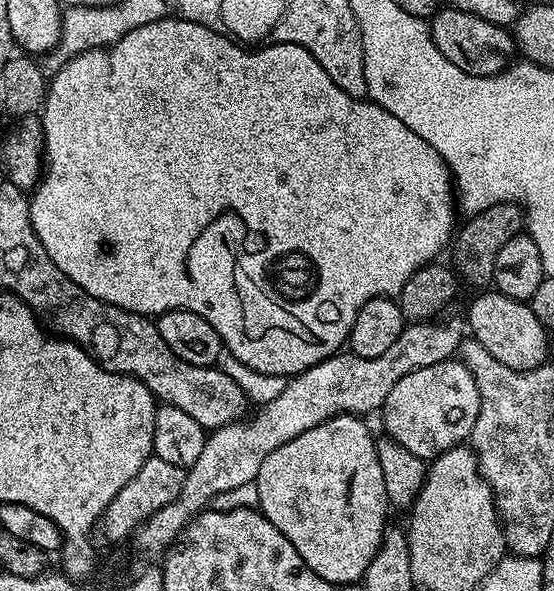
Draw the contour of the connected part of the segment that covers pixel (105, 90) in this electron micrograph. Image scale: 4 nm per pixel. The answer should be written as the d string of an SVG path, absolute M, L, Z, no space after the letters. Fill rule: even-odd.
M161 19L161 20L159 20L159 21L154 21L154 22L153 22L153 23L145 23L145 27L137 27L137 28L136 28L136 29L134 29L134 30L133 30L133 31L129 31L129 32L128 32L128 33L126 33L126 35L124 35L124 37L123 37L123 38L122 38L122 39L120 39L120 40L119 40L119 41L114 41L114 42L113 42L113 43L112 43L112 44L111 44L111 46L110 46L110 47L109 47L109 48L108 48L108 49L106 49L106 48L101 48L101 49L86 49L86 51L84 51L84 53L79 53L79 54L78 54L78 55L76 55L76 56L75 56L75 57L72 57L72 58L71 58L71 60L69 60L69 61L64 61L64 62L62 62L62 64L60 64L60 65L59 65L59 66L58 66L58 67L59 67L59 68L60 68L60 69L59 69L59 70L57 70L57 71L56 71L56 73L55 73L55 77L54 77L54 73L53 73L53 76L52 76L52 77L51 77L51 78L50 78L50 81L49 81L49 84L48 84L48 87L47 87L47 91L46 91L46 94L45 94L45 96L44 96L44 99L43 99L43 103L42 103L42 106L41 106L41 122L42 122L42 129L43 129L43 152L44 152L44 154L45 154L45 168L44 168L44 169L43 169L43 170L42 170L42 176L41 176L41 177L40 177L40 179L39 179L39 182L38 182L38 184L37 184L37 185L35 185L35 187L34 187L34 189L33 189L33 192L32 192L32 193L31 193L31 194L30 194L30 197L29 197L29 202L30 202L30 204L31 204L31 222L32 222L32 223L33 223L33 231L37 231L37 239L41 239L41 243L42 243L42 244L43 244L43 246L44 246L44 247L45 247L45 251L49 251L49 259L53 259L53 263L57 263L57 267L61 267L61 271L65 271L65 275L69 275L69 279L73 279L73 283L77 283L77 287L81 287L81 288L82 288L82 289L84 289L84 290L85 290L85 292L86 292L86 293L88 293L88 294L89 294L89 295L93 295L93 296L94 296L94 297L96 297L96 298L97 298L97 299L101 299L101 300L102 300L102 301L104 301L104 302L105 302L105 303L109 303L109 304L110 304L110 305L116 305L116 306L117 306L117 307L121 307L121 308L122 308L122 309L128 309L128 310L129 310L129 311L133 311L133 312L134 312L134 313L142 313L142 314L144 314L144 315L158 315L158 314L160 314L160 313L167 313L167 312L168 312L168 311L169 311L169 310L170 310L170 309L179 309L179 301L187 301L187 281L191 281L191 277L199 277L199 281L207 281L207 285L203 285L203 289L211 289L211 293L219 293L219 289L215 289L215 285L219 285L219 277L211 277L211 273L219 273L219 265L215 265L215 261L219 261L219 257L211 257L211 253L219 253L219 229L223 229L223 237L227 237L227 233L231 233L231 237L235 237L235 245L239 245L239 253L243 253L243 259L241 259L241 260L240 260L240 261L239 261L239 269L243 269L243 273L239 273L239 281L247 281L247 285L239 285L239 313L243 313L243 317L297 317L297 307L296 307L296 306L295 306L295 299L293 299L293 295L291 295L291 291L313 291L313 293L311 293L311 294L309 294L309 296L308 296L308 297L307 297L307 298L306 298L306 300L307 300L307 301L308 301L308 302L311 302L311 303L313 303L313 304L315 304L315 309L311 309L311 310L309 310L309 311L308 311L308 313L301 313L301 312L300 312L300 313L299 313L299 314L298 314L298 317L297 317L297 319L298 319L298 320L299 320L299 322L301 322L301 324L302 324L302 325L307 325L307 329L311 329L311 333L315 333L315 353L303 353L303 366L305 366L305 368L307 368L307 369L308 369L308 368L309 368L309 367L313 367L313 366L314 366L314 365L315 365L315 364L317 364L317 363L318 363L318 362L319 362L319 361L323 361L323 360L325 360L325 359L326 359L326 357L330 357L330 356L332 356L332 355L335 355L335 354L338 354L338 353L339 353L339 352L340 352L340 350L342 350L342 349L343 349L343 348L344 348L344 345L345 345L345 342L346 342L346 341L347 341L347 340L348 340L348 338L350 338L350 335L351 335L351 328L352 328L352 327L353 327L353 323L354 323L354 322L355 322L355 320L356 320L356 319L357 319L357 311L361 311L361 307L365 307L365 303L369 303L369 299L373 299L373 298L374 298L374 297L389 297L389 298L394 298L394 297L395 297L395 296L396 296L396 295L397 295L397 294L398 294L398 293L400 293L400 292L401 292L401 291L402 291L402 290L403 290L403 288L404 288L404 287L405 287L405 283L409 283L409 275L413 275L413 274L414 274L414 273L416 273L416 271L418 271L418 269L420 269L420 268L421 268L421 267L425 267L425 266L426 266L426 265L429 265L429 264L432 264L432 262L434 262L434 261L435 261L435 260L436 260L436 258L438 258L438 257L435 257L435 256L437 256L437 255L438 255L438 253L439 253L439 252L441 252L441 251L442 251L442 249L443 249L443 248L445 248L445 247L446 247L446 245L447 245L447 248L448 248L448 245L449 245L449 242L450 242L450 241L451 241L451 240L452 240L452 237L453 237L453 229L452 229L452 233L451 233L451 224L453 224L453 223L454 223L454 221L455 221L455 213L456 213L456 214L457 214L457 197L456 197L456 194L455 194L455 193L454 193L454 192L453 192L453 178L452 178L452 176L451 176L451 170L450 170L450 169L448 169L448 167L447 167L447 163L446 163L446 161L444 161L444 159L443 159L443 157L442 157L442 156L441 156L441 155L440 155L440 153L439 153L439 152L438 152L438 151L437 151L437 150L436 150L436 149L434 149L434 148L433 148L433 147L429 147L429 143L425 143L425 139L421 139L421 138L420 138L420 137L418 137L418 136L417 136L417 135L413 135L413 131L409 131L409 127L405 127L405 123L401 123L401 119L397 119L397 115L389 115L389 111L385 111L385 110L384 110L384 109L383 109L383 108L381 108L381 107L380 107L380 105L377 105L377 104L375 104L375 102L374 102L374 101L372 101L372 100L370 100L370 99L364 99L364 98L362 98L362 97L354 97L354 96L353 96L353 95L349 95L349 94L348 94L348 93L346 93L346 92L345 92L345 91L341 91L341 87L337 87L337 83L333 83L333 79L329 79L329 75L328 75L328 74L327 74L327 72L326 72L326 71L325 71L325 67L321 67L321 63L317 63L317 59L313 59L313 55L309 55L309 51L305 51L305 47L301 47L301 46L300 46L300 45L298 45L298 44L297 44L297 43L281 43L281 42L280 42L280 41L277 41L277 42L274 42L274 43L267 43L267 44L264 44L264 45L263 45L263 46L262 46L262 47L244 47L244 46L243 46L243 45L242 45L242 44L239 44L239 43L236 43L236 42L234 42L234 41L232 41L232 40L231 40L231 38L230 38L230 37L223 37L223 36L222 36L222 35L221 35L221 34L219 34L219 33L218 33L218 32L217 32L217 31L213 31L213 30L212 30L212 29L210 29L210 28L209 28L209 27L201 27L201 26L200 26L200 25L198 25L198 24L197 24L197 23L180 23L180 22L179 22L179 21L174 21L174 20L173 20L173 19ZM199 249L203 249L203 253L207 253L207 257L199 257ZM195 257L199 257L199 261L203 261L203 265L195 265ZM281 267L283 267L283 269L285 269L285 267L293 267L293 277L287 277L287 275L285 275L285 277L267 277L267 287L271 287L271 285L273 285L273 293L271 293L271 295L269 295L269 293L267 293L267 291L265 291L265 289L263 289L263 283L261 283L261 279L259 279L259 277L261 277L261 275L263 275L263 271L267 271L267 273L277 273L277 271L279 271L279 269L281 269ZM285 289L289 289L289 297L290 297L290 300L289 300L289 305L287 305L287 303L285 303L285 301L283 301L283 299L281 299L281 295L279 295L279 293L285 293Z

